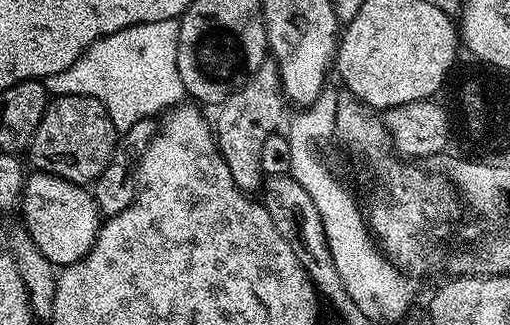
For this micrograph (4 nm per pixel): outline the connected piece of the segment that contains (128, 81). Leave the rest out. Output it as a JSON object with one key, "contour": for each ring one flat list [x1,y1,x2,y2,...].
{"contour":[[179,19,169,21,149,21,138,23,132,27,121,29,117,33,103,35,69,69,61,73,53,73,47,80,47,94,57,95,84,95,93,97,105,105,105,113,109,113,109,121,113,121,116,132,122,133,133,129,137,121,155,119,171,110,172,107,184,102,185,92,181,73,177,73,177,45,179,44]]}

